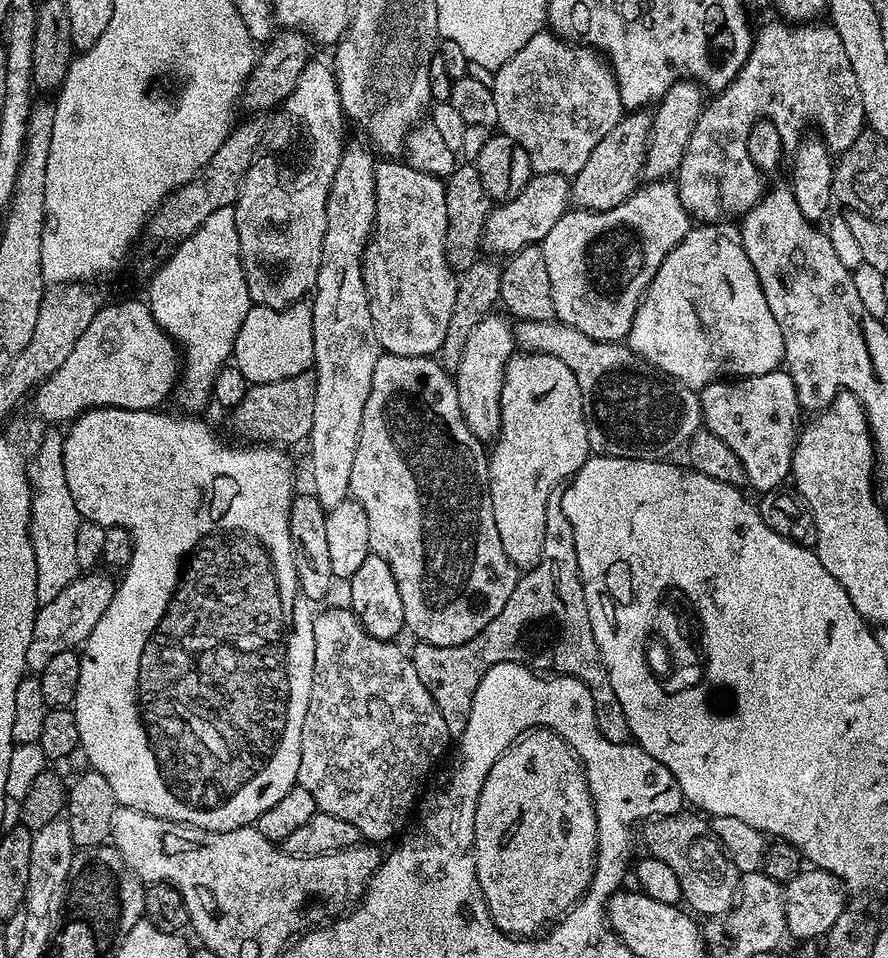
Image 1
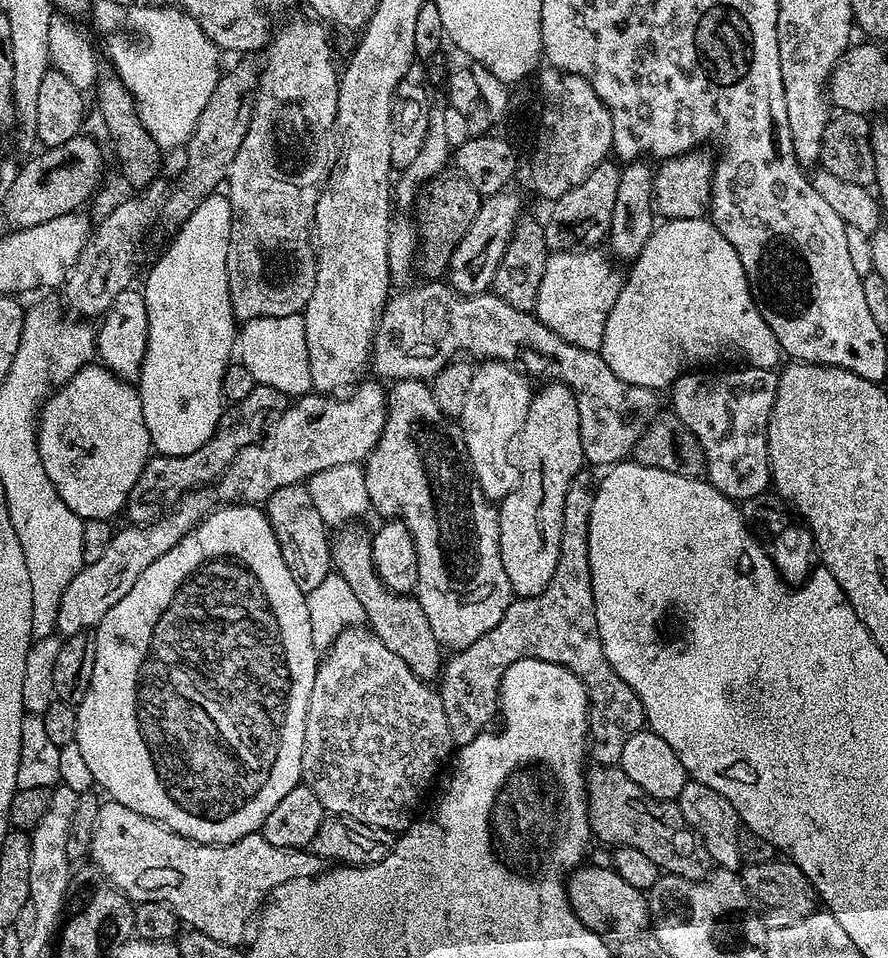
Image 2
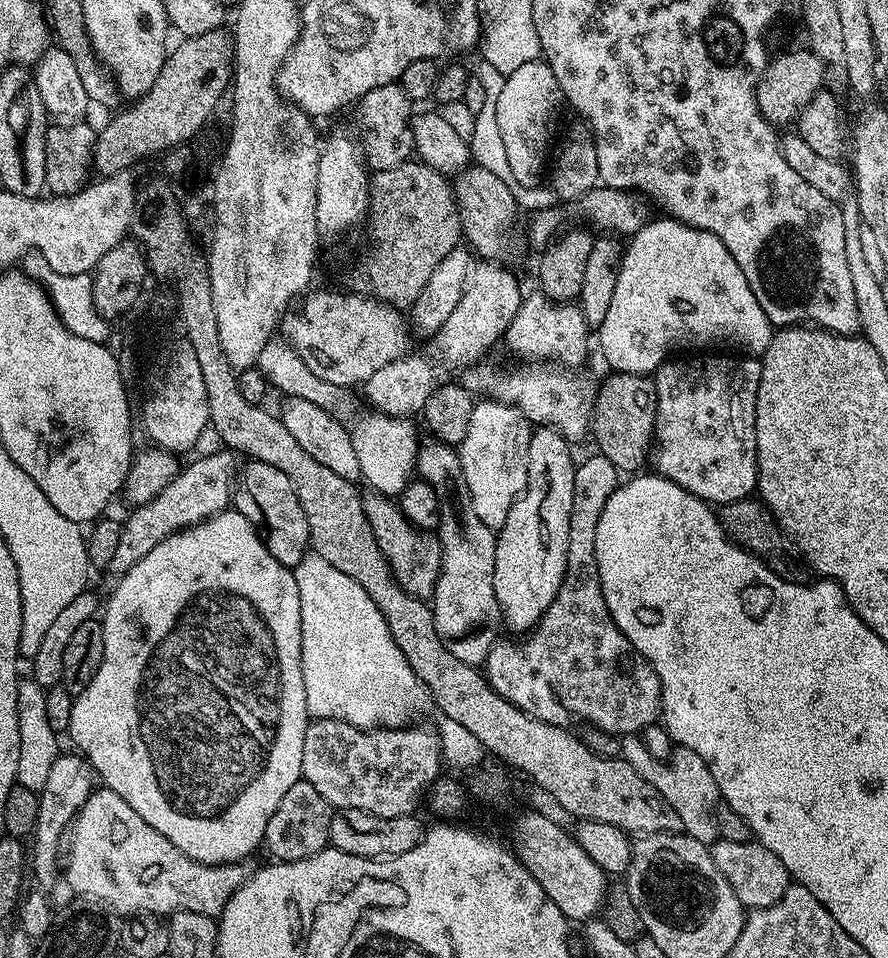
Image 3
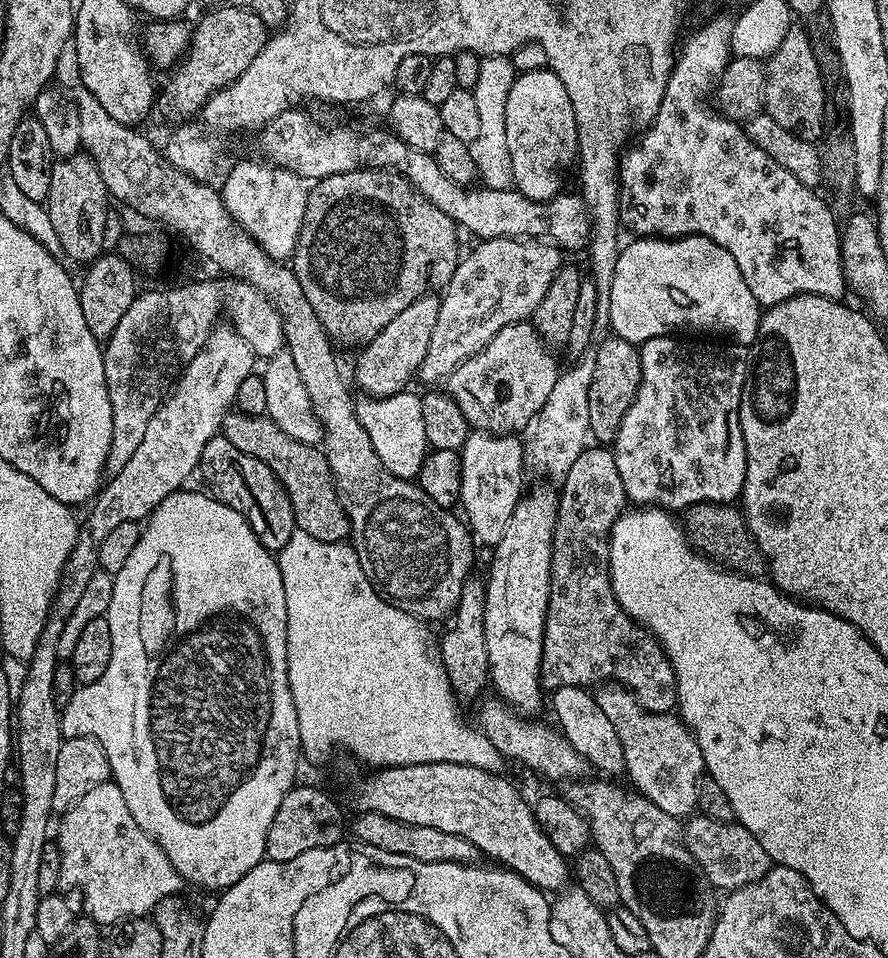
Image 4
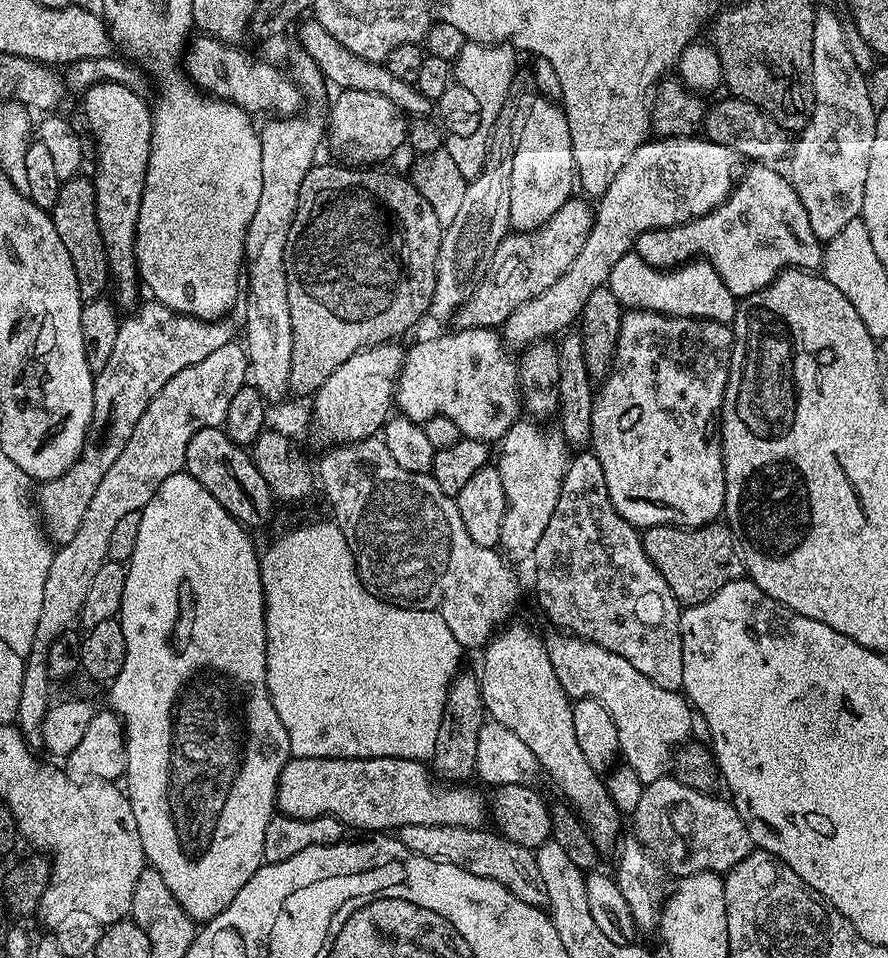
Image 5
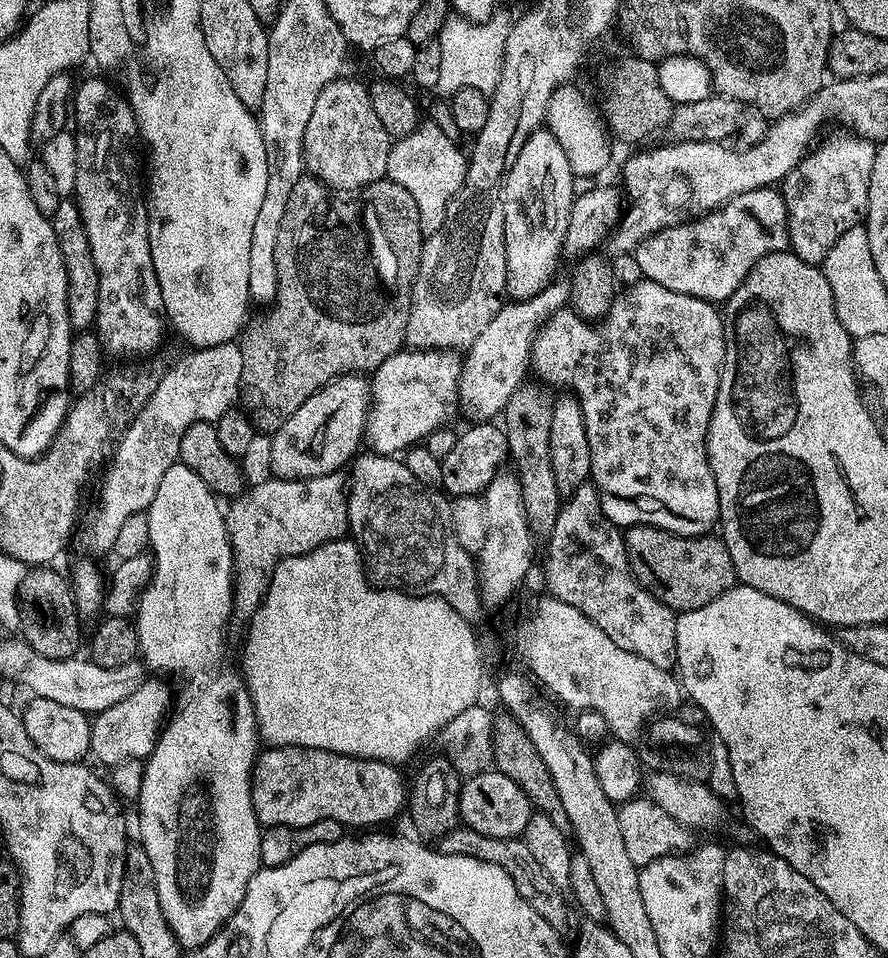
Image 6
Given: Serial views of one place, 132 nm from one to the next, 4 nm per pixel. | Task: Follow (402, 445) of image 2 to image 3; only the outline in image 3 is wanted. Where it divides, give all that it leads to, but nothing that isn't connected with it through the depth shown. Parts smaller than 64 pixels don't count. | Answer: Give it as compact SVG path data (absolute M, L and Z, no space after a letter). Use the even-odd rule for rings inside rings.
M432 438L421 443L416 453L416 472L434 490L440 503L438 535L442 550L442 566L430 607L438 638L462 662L483 665L494 647L502 621L498 598L494 594L494 558L497 533L474 514L470 490L466 490L466 474L462 474L459 451L453 445Z

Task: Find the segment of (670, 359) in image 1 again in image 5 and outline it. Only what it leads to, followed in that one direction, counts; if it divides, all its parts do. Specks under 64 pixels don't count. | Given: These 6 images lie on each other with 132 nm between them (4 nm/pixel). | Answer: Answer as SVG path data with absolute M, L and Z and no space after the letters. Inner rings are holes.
M633 250L627 252L622 258L618 258L618 262L614 262L614 270L610 270L610 278L606 286L625 309L672 310L675 309L672 307L676 304L676 280L684 280L683 315L727 325L731 325L735 321L738 297L726 286L726 282L718 274L718 270L714 270L714 266L704 258L690 260L678 268L665 270L647 264Z

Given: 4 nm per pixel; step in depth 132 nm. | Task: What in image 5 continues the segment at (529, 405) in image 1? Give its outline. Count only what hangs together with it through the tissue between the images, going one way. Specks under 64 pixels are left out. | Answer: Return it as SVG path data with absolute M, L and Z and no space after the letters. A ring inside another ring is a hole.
M510 624L501 627L482 648L484 665L481 666L480 672L478 671L478 679L487 715L491 719L502 722L502 726L510 726L510 730L514 730L514 734L518 734L518 738L522 738L522 742L530 746L534 758L538 758L543 775L545 777L548 775L564 791L563 799L587 824L588 832L597 848L607 850L610 847L611 849L621 835L622 816L612 804L612 799L608 797L608 786L602 779L601 773L590 766L585 755L582 754L581 747L578 746L577 735L574 734L573 701L564 692L562 684L558 682L558 674L554 674L545 637L540 637L534 629L527 628L524 624Z

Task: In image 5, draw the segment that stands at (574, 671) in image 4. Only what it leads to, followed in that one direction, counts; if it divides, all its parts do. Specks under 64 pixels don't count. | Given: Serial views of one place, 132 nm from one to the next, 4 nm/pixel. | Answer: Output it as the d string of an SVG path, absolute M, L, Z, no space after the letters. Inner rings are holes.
M580 450L569 459L568 469L558 494L558 506L554 506L554 514L550 514L550 522L542 533L542 538L538 538L538 546L532 551L530 560L531 563L536 563L536 600L540 603L545 614L560 627L557 629L567 630L569 633L584 637L585 640L593 640L598 646L626 658L626 662L630 662L630 666L634 666L634 670L646 674L646 678L650 678L658 686L662 686L662 690L680 692L683 689L684 651L682 650L682 634L680 633L682 605L670 590L666 578L662 578L662 574L658 574L654 562L650 562L644 549L641 533L633 524L626 522L626 518L622 518L622 514L618 514L618 510L614 510L614 502L610 502L610 494L606 490L606 474L602 470L602 462L598 462L595 452Z

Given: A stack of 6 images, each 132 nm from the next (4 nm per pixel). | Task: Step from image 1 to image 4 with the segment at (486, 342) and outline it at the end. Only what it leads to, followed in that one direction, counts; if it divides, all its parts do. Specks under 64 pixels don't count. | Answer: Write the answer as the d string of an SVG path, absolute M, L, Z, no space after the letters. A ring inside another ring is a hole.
M476 430L466 438L459 454L462 470L459 507L464 508L462 516L466 527L479 543L481 540L488 546L495 546L502 542L502 534L506 534L506 526L510 523L510 514L514 514L526 488L524 444L516 434Z

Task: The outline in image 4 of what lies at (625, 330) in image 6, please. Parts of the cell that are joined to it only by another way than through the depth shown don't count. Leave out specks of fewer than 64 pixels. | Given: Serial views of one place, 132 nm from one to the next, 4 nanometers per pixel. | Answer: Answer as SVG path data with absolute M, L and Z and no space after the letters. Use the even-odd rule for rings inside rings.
M675 335L659 336L658 338L650 338L645 344L639 345L640 361L642 362L642 382L638 386L638 394L634 398L634 402L630 402L630 410L626 410L626 418L622 418L622 426L618 426L618 434L612 441L610 447L614 454L614 462L618 462L618 474L622 478L622 486L624 487L624 495L633 505L636 506L655 506L665 510L683 510L689 508L691 504L731 504L741 499L744 483L746 482L746 442L742 438L742 426L740 425L740 399L744 393L744 384L748 381L750 375L750 360L746 355L745 349L735 342L723 342L724 344L683 344L680 338Z

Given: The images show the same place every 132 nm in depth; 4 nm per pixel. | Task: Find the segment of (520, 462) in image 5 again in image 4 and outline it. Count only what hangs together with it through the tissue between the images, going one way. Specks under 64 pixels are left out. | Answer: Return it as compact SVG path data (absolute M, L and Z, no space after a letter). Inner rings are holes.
M595 351L581 352L569 368L560 373L546 406L536 415L524 444L524 466L529 473L537 472L540 478L552 482L563 481L565 474L574 466L578 454L582 454L590 440L590 378L594 374Z

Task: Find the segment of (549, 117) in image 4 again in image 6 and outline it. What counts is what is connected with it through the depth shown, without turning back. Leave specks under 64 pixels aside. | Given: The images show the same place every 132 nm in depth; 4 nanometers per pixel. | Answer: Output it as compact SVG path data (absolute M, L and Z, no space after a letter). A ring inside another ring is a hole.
M547 130L532 132L530 138L526 138L526 146L522 146L522 150L518 150L518 158L510 161L508 170L504 173L504 245L506 246L506 282L508 283L506 292L513 301L534 298L534 294L538 294L547 284L552 283L557 275L556 263L559 262L560 256L562 257L564 252L564 239L568 233L568 219L570 218L570 210L574 199L572 180L574 181L574 173L570 162L566 158L566 150L562 150L562 146L558 146L558 138L554 138L554 134Z

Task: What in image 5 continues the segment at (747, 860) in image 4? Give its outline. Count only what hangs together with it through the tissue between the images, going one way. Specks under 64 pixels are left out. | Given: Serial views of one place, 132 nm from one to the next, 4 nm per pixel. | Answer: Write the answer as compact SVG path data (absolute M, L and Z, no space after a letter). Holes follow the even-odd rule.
M669 774L658 778L644 786L642 799L630 814L630 820L636 829L634 835L665 869L676 871L677 877L689 876L698 872L719 872L727 874L742 858L746 858L754 850L750 830L742 822L738 810L731 799L723 798L716 794L690 790L690 786L682 786L676 777Z

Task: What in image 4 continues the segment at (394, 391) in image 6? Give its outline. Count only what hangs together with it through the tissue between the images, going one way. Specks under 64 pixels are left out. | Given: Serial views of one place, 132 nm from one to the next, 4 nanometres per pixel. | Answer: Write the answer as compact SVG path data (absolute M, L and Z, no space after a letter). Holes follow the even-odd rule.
M531 323L502 326L482 351L449 374L446 390L454 402L458 402L462 414L466 414L466 422L473 429L520 434L535 421L542 406L546 406L546 398L550 398L550 390L554 390L554 382L560 377L561 365L556 365L551 355L555 356Z

